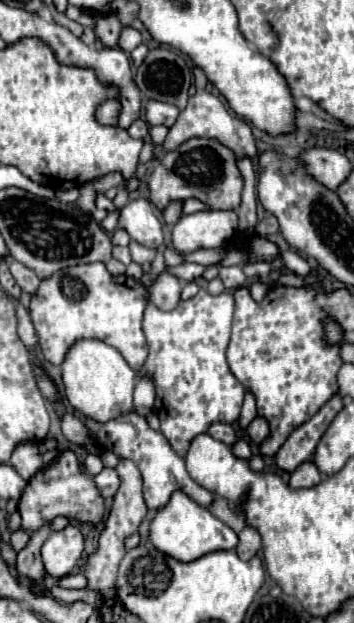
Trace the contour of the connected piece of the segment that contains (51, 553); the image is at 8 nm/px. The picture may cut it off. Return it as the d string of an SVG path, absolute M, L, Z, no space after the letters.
M69 524L59 532L51 532L41 548L47 574L51 574L53 578L69 576L73 570L77 570L77 564L83 558L83 548L85 544L79 528Z

